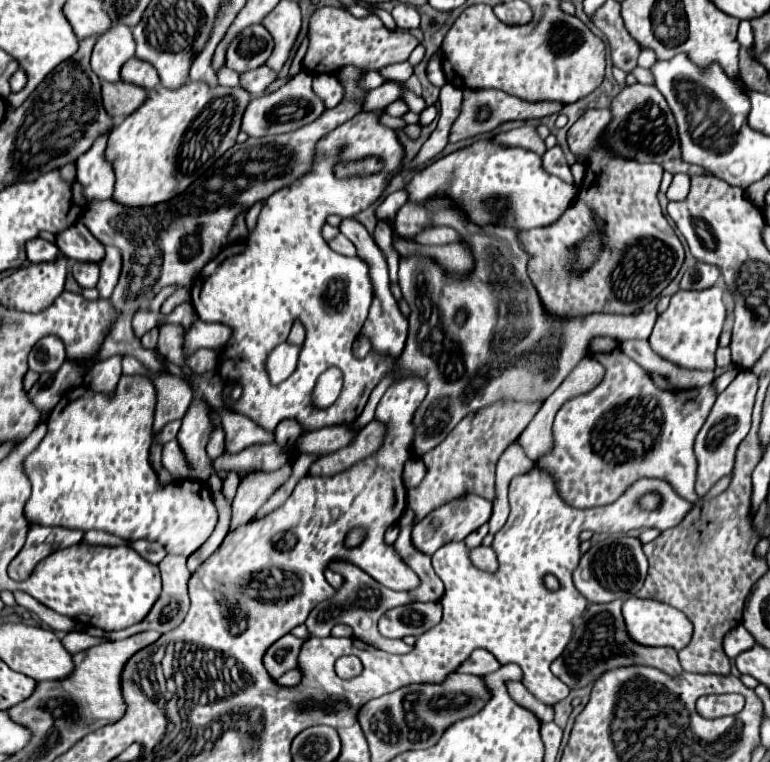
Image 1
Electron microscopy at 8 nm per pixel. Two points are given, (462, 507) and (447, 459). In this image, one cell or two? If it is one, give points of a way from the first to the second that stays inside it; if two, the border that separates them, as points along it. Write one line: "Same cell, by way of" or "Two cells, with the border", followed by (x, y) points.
Two cells, with the border (415, 523), (421, 521), (433, 510), (437, 510), (438, 507), (444, 506), (454, 499), (461, 498), (465, 494), (478, 494), (492, 501)

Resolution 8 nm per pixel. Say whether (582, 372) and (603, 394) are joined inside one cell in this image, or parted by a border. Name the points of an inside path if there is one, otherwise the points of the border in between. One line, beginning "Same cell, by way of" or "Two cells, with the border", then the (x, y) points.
Two cells, with the border (571, 400), (575, 396), (587, 395), (587, 392), (590, 392), (601, 383), (605, 375), (605, 367), (591, 357), (588, 357), (589, 346)

